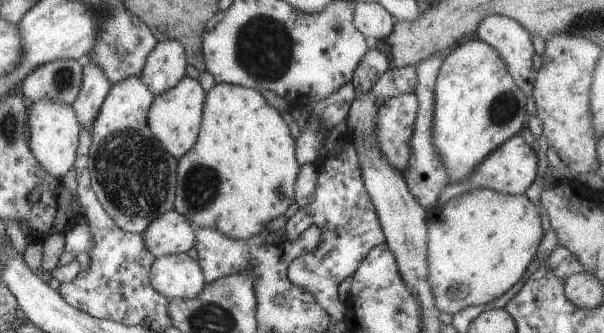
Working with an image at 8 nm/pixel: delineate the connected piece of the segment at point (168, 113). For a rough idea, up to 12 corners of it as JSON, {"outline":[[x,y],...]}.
{"outline":[[185,75],[154,97],[147,123],[177,159],[197,141],[205,97]]}

